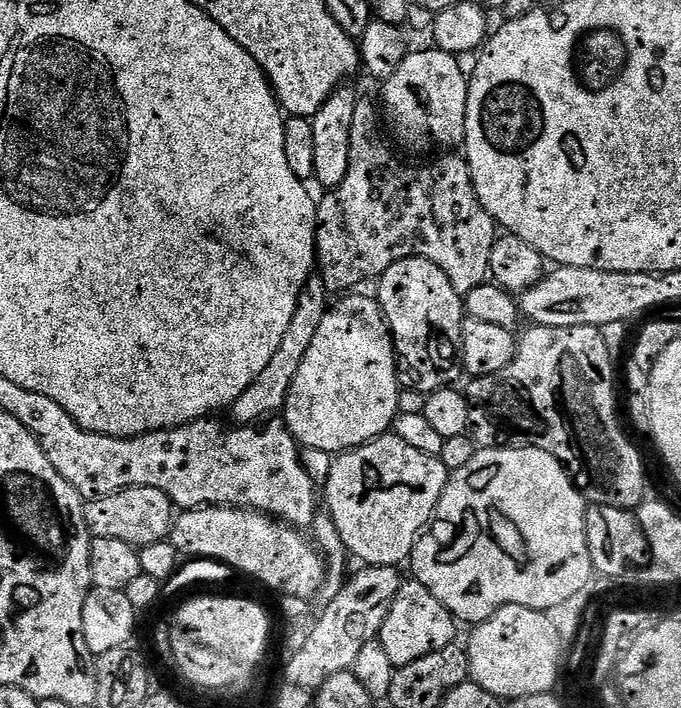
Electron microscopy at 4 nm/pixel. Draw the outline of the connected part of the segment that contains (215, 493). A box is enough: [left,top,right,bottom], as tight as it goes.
[178,423,318,530]

